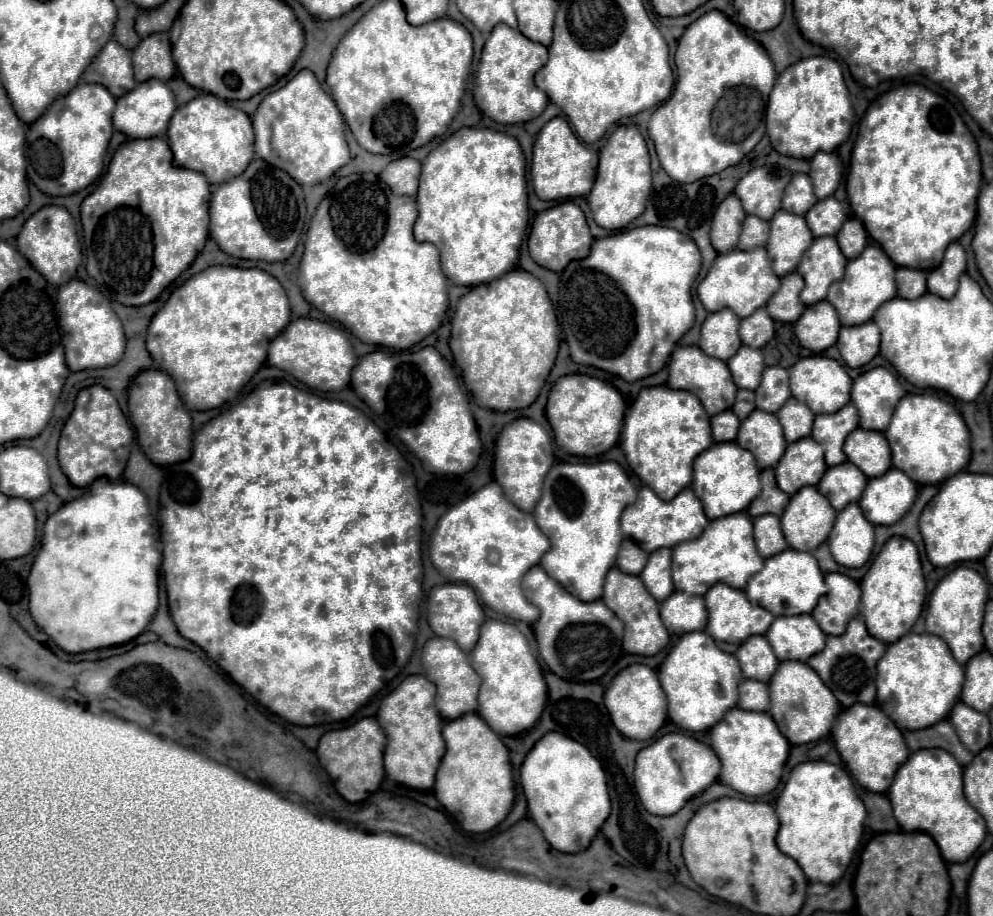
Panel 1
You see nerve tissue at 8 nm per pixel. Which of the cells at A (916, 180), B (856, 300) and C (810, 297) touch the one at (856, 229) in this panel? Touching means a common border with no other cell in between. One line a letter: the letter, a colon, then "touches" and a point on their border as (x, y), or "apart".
A: touches (862, 224)
B: touches (860, 253)
C: touches (840, 249)

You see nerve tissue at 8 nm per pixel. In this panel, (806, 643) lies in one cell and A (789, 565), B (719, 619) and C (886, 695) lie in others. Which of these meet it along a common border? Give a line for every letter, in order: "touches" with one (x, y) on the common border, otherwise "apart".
A: touches (792, 614)
B: touches (770, 625)
C: apart

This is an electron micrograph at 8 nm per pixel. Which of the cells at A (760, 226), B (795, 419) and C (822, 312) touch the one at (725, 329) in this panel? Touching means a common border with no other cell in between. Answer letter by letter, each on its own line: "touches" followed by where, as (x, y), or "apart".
A: apart
B: apart
C: apart

